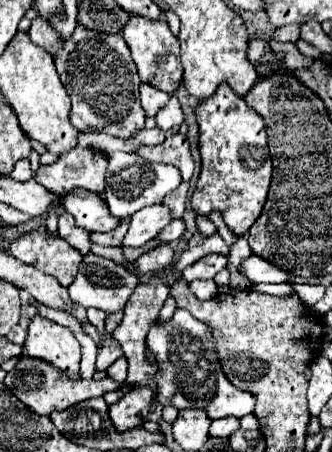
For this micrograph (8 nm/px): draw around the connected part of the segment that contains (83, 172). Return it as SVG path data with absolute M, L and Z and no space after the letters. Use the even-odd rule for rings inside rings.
M75 148L69 154L59 156L55 164L41 166L35 180L59 196L69 194L69 190L75 188L101 194L105 190L105 170L107 156L101 150Z

